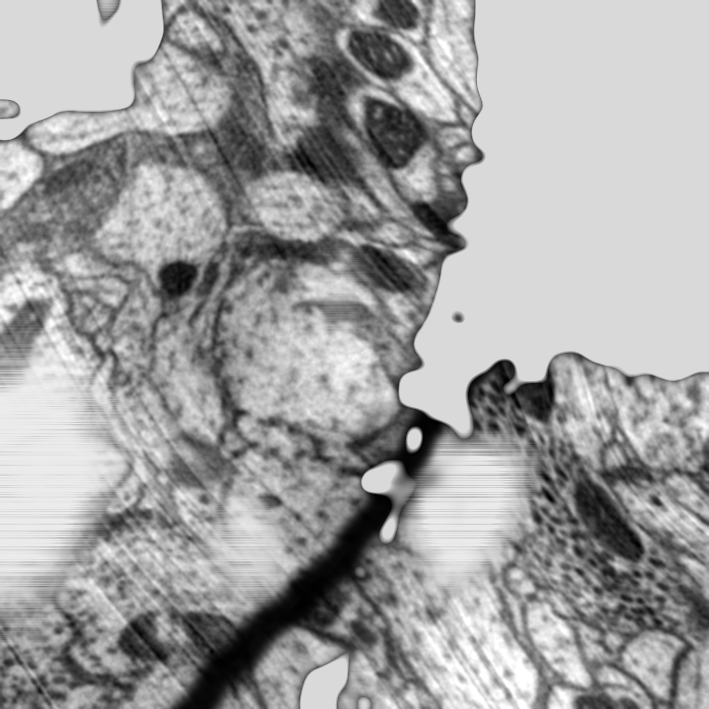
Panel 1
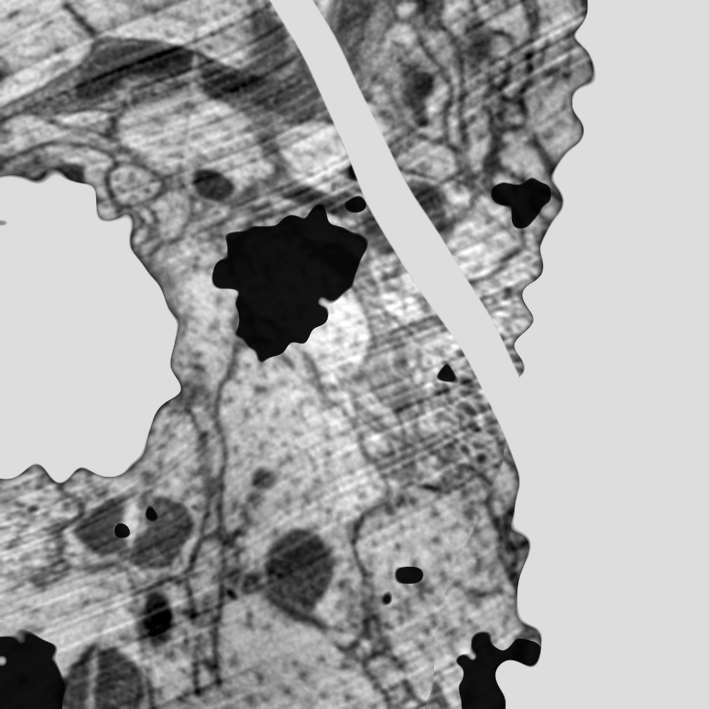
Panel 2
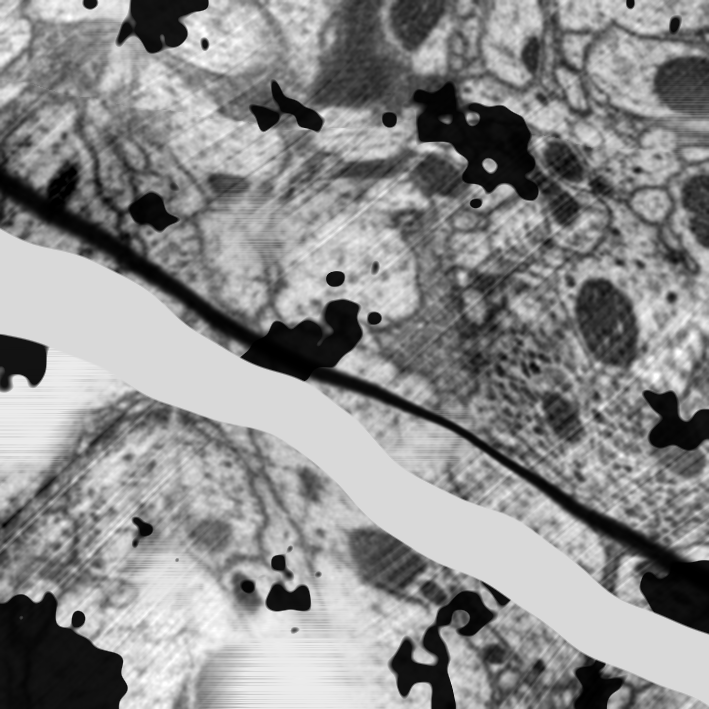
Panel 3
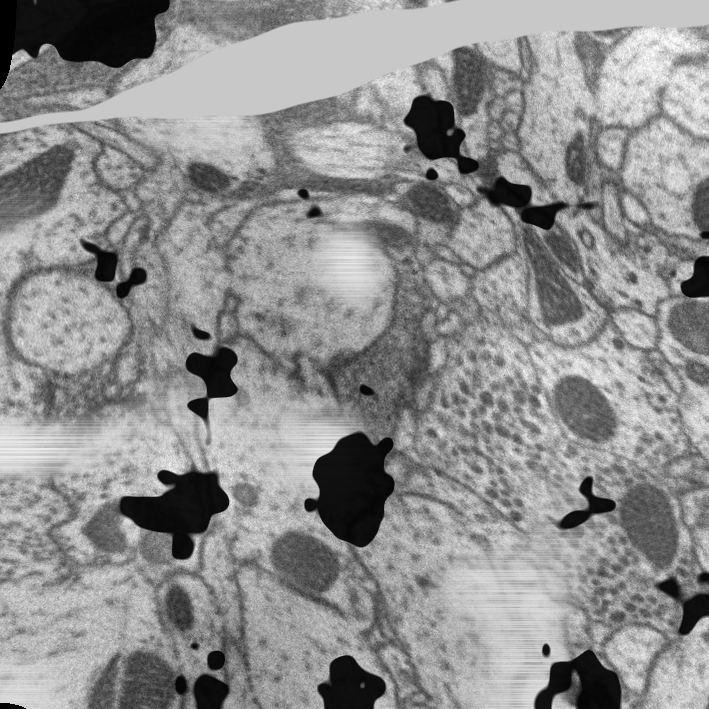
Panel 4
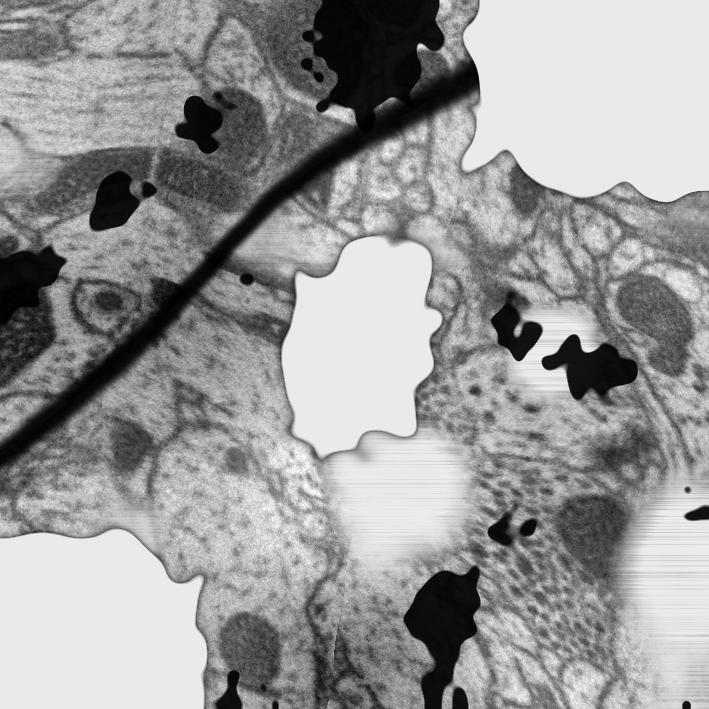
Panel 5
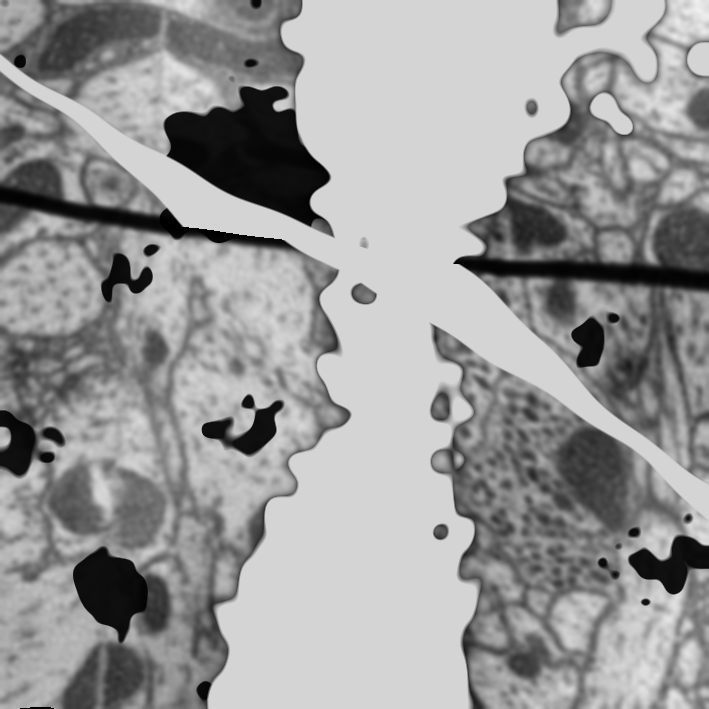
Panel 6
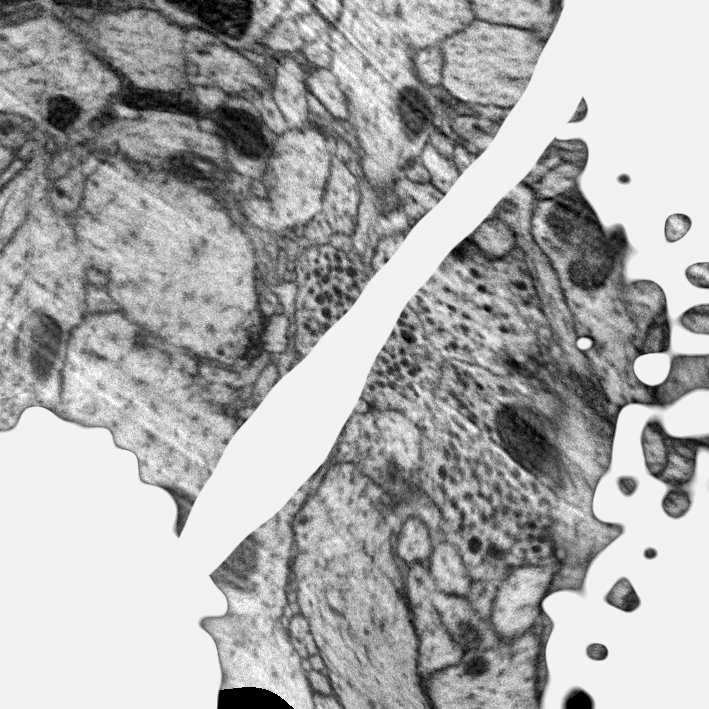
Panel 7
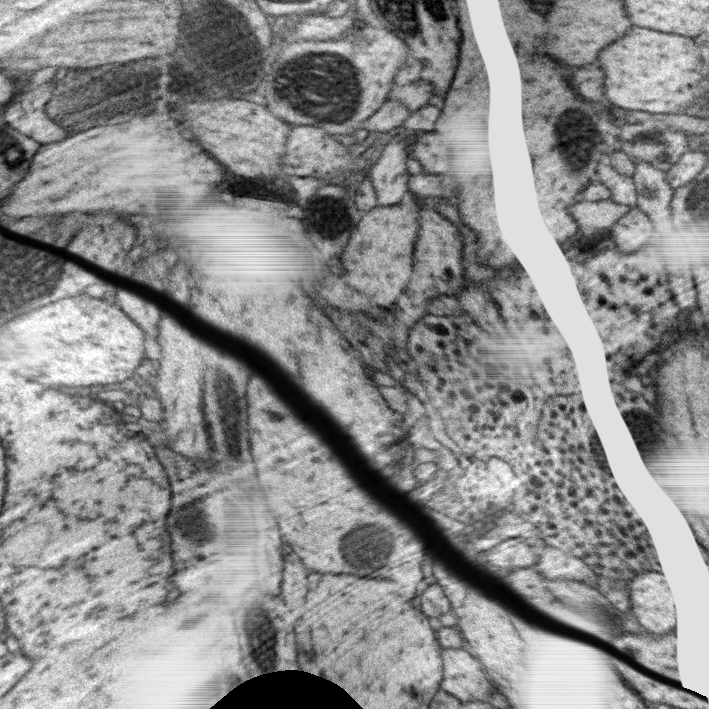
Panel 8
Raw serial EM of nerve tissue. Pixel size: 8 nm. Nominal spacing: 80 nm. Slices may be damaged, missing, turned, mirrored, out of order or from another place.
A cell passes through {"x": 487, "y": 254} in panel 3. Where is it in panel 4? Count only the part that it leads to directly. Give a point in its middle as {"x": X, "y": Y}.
{"x": 448, "y": 280}

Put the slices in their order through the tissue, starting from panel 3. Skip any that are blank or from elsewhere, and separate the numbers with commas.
3, 1, 4, 2, 6, 5, 7, 8

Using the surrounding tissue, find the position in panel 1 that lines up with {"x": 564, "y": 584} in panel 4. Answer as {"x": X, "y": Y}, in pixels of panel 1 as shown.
{"x": 554, "y": 594}

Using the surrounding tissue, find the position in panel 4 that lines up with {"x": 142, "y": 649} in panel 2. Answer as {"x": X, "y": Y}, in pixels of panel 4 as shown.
{"x": 166, "y": 649}

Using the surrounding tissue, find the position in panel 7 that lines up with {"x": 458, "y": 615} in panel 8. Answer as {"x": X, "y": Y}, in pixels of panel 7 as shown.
{"x": 319, "y": 656}

